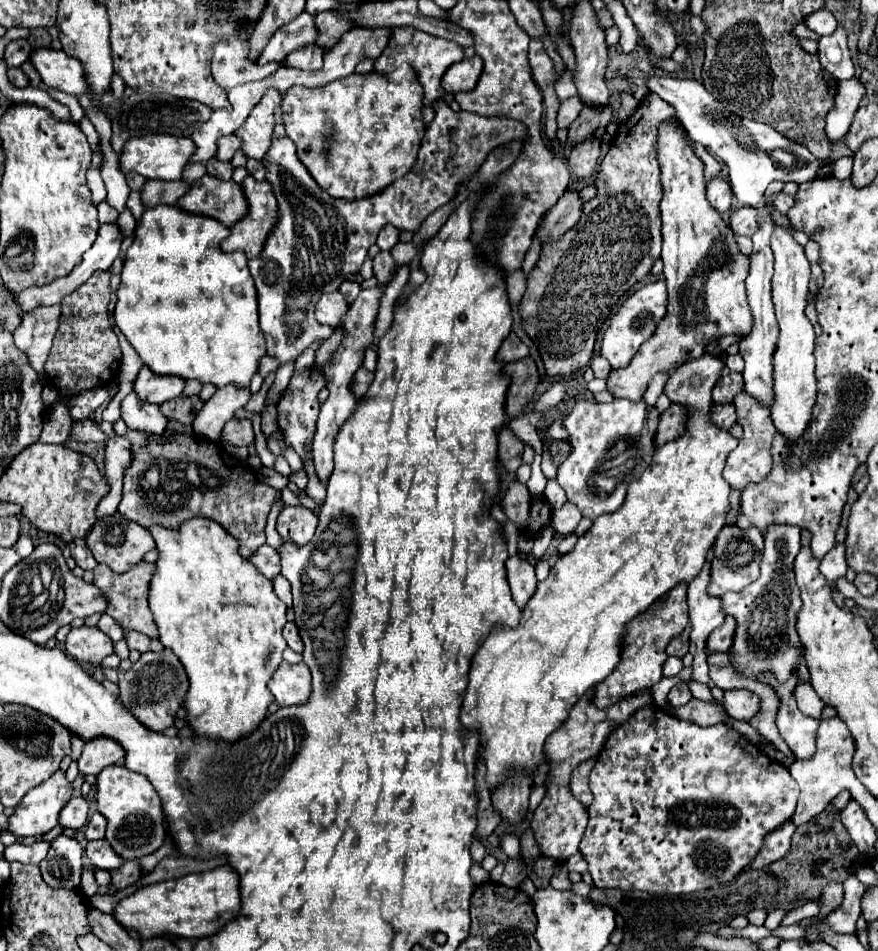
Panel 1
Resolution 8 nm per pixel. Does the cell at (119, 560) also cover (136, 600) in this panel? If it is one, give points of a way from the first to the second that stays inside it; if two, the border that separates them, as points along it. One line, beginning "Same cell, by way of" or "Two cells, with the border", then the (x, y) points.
Two cells, with the border (98, 563), (106, 564), (111, 570), (122, 574), (131, 570), (133, 566), (136, 566), (143, 560)

